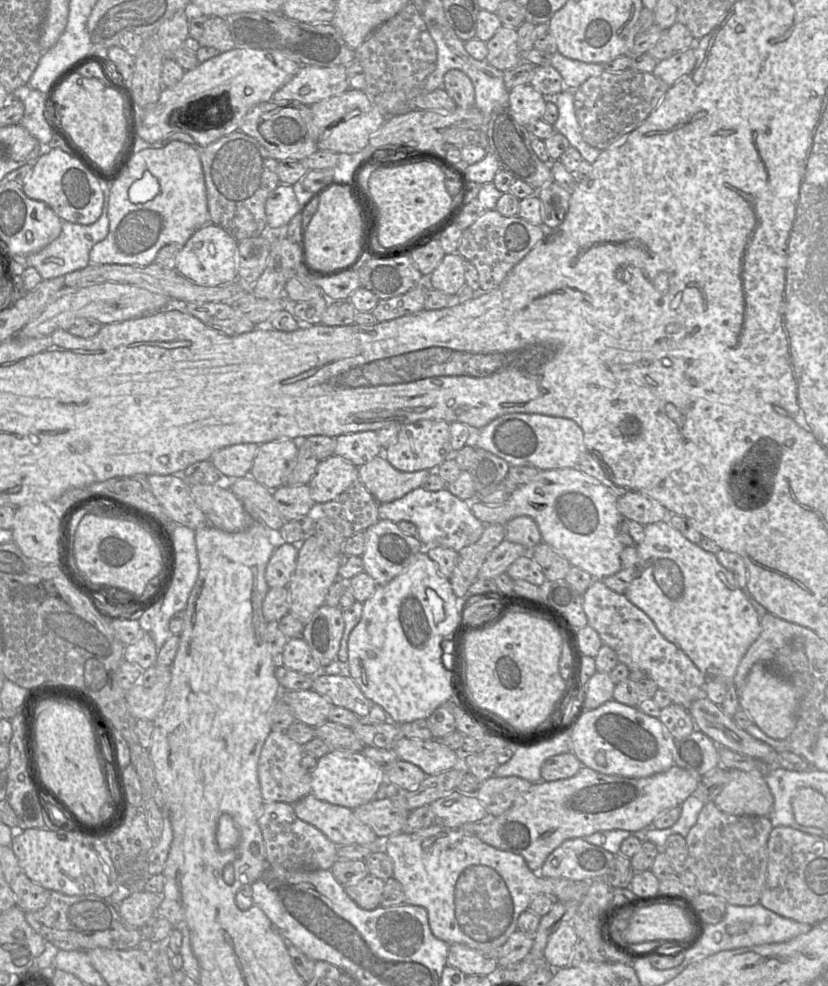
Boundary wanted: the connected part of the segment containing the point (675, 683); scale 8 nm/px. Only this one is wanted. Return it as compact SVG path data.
M594 580L582 599L588 625L599 634L603 644L616 652L619 662L627 665L630 671L646 672L660 689L669 694L673 703L685 709L689 709L694 701L707 697L707 681L702 672L682 649L659 632L648 615L625 594L608 588L603 580Z

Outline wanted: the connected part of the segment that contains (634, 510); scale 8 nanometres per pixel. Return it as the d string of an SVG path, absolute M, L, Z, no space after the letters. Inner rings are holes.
M628 492L620 496L617 501L618 510L622 519L628 519L649 525L667 520L667 509L653 498L637 492Z

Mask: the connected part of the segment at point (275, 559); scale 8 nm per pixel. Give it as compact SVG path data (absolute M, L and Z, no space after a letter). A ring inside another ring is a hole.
M279 542L265 569L265 580L269 588L287 587L296 567L298 545Z

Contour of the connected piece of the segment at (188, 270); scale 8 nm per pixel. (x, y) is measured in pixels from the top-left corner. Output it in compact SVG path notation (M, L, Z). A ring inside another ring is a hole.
M208 223L196 230L177 256L176 270L200 286L220 286L238 279L238 241L226 230Z

